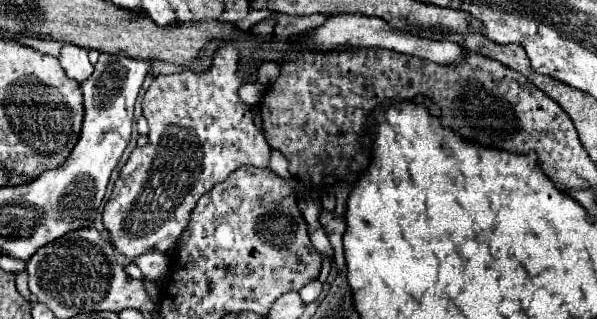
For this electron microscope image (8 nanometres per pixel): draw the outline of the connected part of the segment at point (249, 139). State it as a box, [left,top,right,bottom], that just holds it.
[102,46,270,262]

